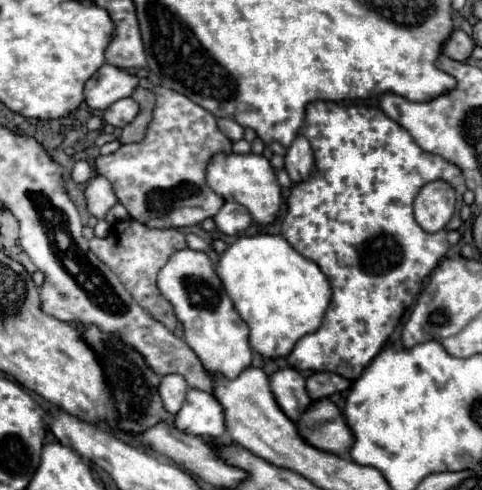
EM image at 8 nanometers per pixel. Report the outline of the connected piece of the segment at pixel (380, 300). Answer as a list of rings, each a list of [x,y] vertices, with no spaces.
[[[317,101],[307,107],[303,131],[315,153],[315,169],[305,183],[291,189],[287,199],[287,215],[281,223],[281,235],[297,249],[303,257],[315,261],[331,283],[331,303],[325,319],[315,333],[305,335],[297,341],[287,361],[297,371],[331,371],[349,381],[361,377],[361,369],[377,357],[381,345],[389,339],[395,325],[401,321],[407,307],[413,305],[421,291],[423,279],[439,265],[445,257],[449,243],[447,231],[457,229],[457,215],[453,221],[437,231],[423,231],[413,217],[413,201],[425,183],[443,179],[457,191],[457,209],[465,193],[465,181],[461,171],[439,155],[423,151],[413,137],[389,119],[381,109],[369,105],[343,107],[331,101]]]

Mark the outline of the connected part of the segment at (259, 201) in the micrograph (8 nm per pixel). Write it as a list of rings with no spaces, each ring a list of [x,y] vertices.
[[[215,155],[207,165],[207,185],[225,201],[237,201],[249,209],[249,215],[259,225],[271,225],[279,217],[281,209],[281,185],[277,183],[275,169],[263,155]]]

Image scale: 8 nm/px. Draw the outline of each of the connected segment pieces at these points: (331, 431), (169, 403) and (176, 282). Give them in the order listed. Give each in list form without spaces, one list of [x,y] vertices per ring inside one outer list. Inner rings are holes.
[[[329,399],[313,401],[297,421],[297,429],[309,445],[329,453],[343,455],[353,443],[349,425]]]
[[[165,375],[161,377],[161,385],[159,385],[159,395],[163,399],[163,405],[165,409],[171,413],[171,415],[177,415],[183,401],[185,401],[185,395],[187,395],[187,383],[181,375]]]
[[[181,249],[173,253],[167,265],[159,271],[157,287],[173,305],[181,323],[181,335],[205,365],[205,371],[223,375],[227,379],[237,379],[241,371],[251,365],[253,351],[247,341],[249,327],[239,317],[231,299],[225,295],[209,255],[193,249]]]

